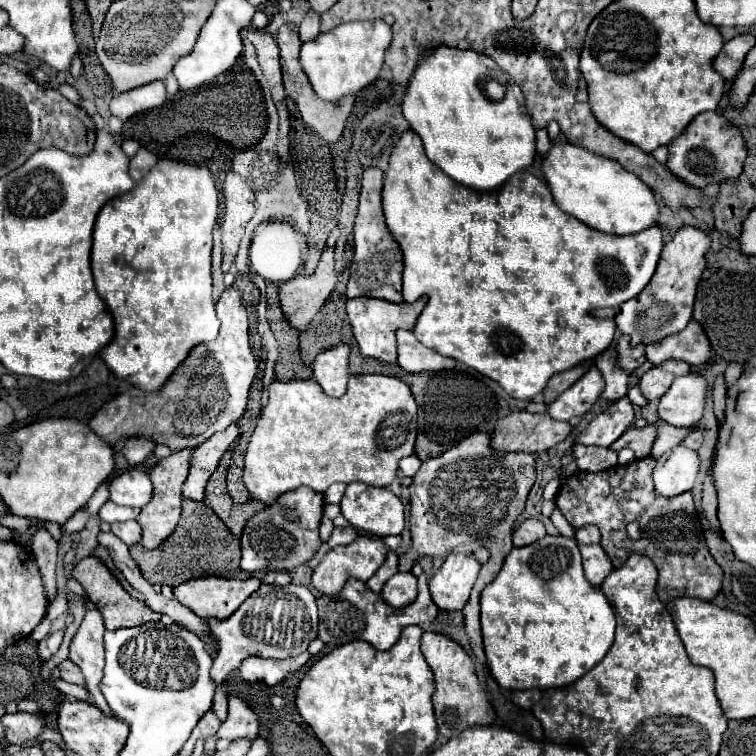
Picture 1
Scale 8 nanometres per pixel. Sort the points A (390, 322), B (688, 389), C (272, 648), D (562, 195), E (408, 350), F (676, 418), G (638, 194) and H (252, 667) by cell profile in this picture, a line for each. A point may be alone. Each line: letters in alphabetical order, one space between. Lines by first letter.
A
B F
C
D G
E
H

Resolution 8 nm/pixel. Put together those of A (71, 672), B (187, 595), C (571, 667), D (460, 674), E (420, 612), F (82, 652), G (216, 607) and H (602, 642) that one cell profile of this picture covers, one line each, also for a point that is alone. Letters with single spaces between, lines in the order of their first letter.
A
B G
C H
D
E
F

